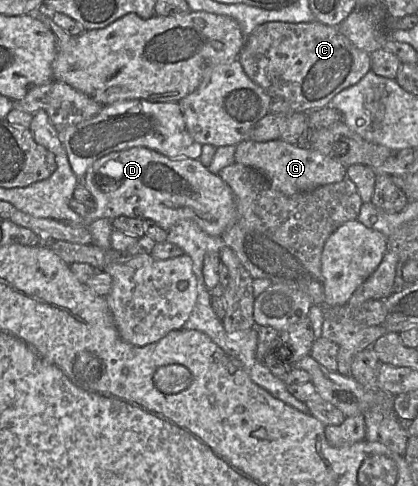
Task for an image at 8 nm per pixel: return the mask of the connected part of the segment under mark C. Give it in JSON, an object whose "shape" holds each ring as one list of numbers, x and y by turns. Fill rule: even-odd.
{"shape":[[318,21,306,23,268,22,258,26,247,38,238,58,246,75,260,86,271,98,283,99,291,107,292,113,309,113,310,111,324,108,329,105,332,98,342,90,358,83,371,70,370,54,357,48,340,31,338,26,328,26]]}

